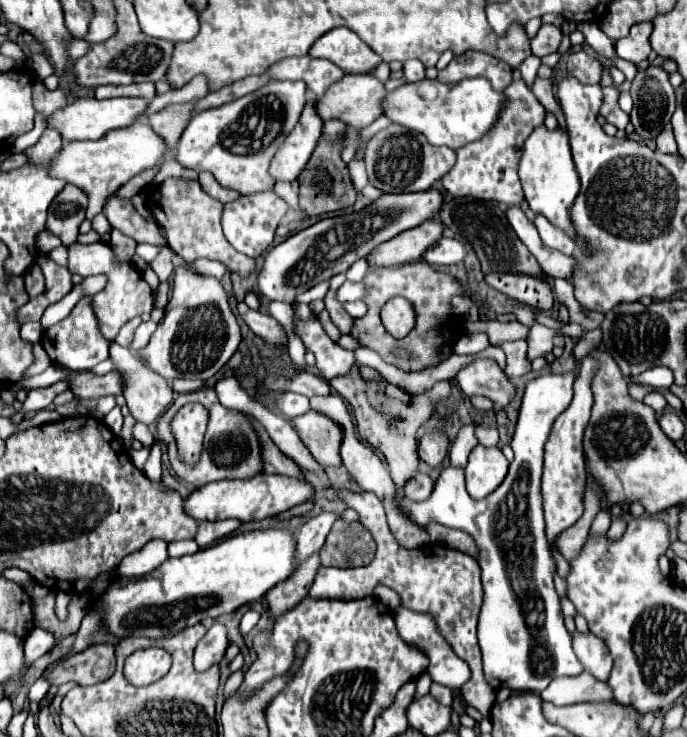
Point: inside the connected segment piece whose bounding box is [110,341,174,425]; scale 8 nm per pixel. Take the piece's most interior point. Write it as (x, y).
(148, 395)

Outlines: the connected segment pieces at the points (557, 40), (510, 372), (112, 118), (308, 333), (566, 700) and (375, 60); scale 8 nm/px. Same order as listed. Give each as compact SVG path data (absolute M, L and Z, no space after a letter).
M542 25L538 35L532 39L532 53L536 57L550 55L558 51L560 43L562 43L562 31L556 25Z
M514 341L514 343L502 343L502 349L506 353L506 377L516 379L530 371L530 361L526 359L526 341Z
M84 97L76 103L66 105L64 109L58 109L48 119L48 127L58 127L62 131L64 141L100 139L104 133L112 129L122 129L136 123L136 119L140 119L146 113L148 105L150 99L142 99L142 97L118 97L118 99L104 99L104 101L98 101L96 97Z
M294 315L294 333L302 339L304 347L316 355L316 365L328 381L344 375L354 365L354 353L342 349L328 337L316 315L310 315L306 321Z
M580 673L580 677L560 677L554 679L542 693L542 701L556 705L572 705L578 701L600 701L612 699L612 691L602 681L594 679L590 673Z
M334 27L324 33L308 51L312 59L328 59L344 73L370 73L382 59L352 29Z

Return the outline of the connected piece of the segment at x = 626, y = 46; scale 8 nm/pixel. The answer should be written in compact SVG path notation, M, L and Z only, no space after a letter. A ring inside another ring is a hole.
M636 23L636 25L632 25L628 37L618 39L614 43L616 55L620 59L632 61L632 63L640 63L640 61L648 59L648 55L652 53L652 47L650 47L650 41L648 41L650 33L652 33L652 25L650 23Z

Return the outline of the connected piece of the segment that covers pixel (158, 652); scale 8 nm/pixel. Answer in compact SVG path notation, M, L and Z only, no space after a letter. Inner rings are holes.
M150 647L132 653L124 663L124 673L134 673L134 679L128 679L134 687L146 687L164 677L170 669L170 663L170 653L160 647Z

